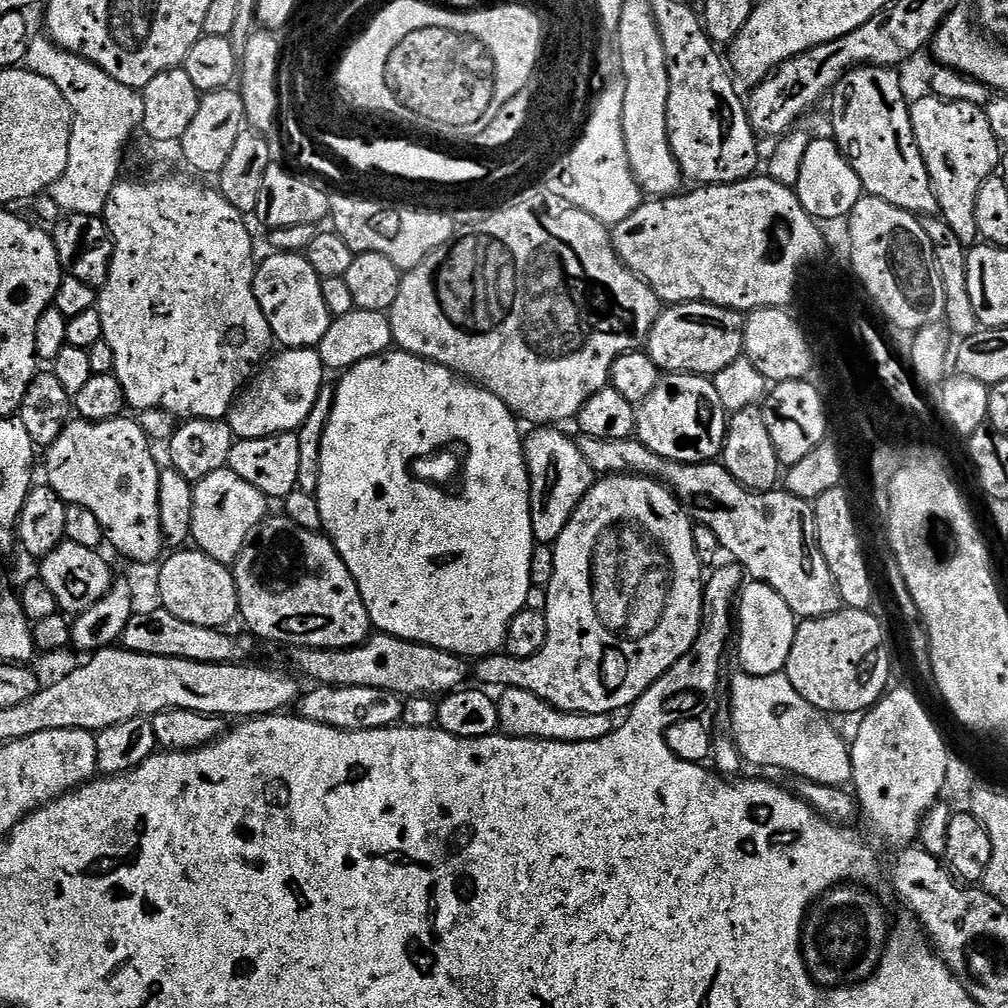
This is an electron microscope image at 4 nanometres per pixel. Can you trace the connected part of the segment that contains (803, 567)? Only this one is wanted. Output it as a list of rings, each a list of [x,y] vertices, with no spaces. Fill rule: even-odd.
[[[581,435],[578,443],[586,462],[596,474],[651,474],[675,492],[680,499],[684,511],[692,517],[696,524],[705,524],[714,534],[718,534],[718,542],[725,553],[728,552],[733,561],[739,564],[745,573],[749,572],[752,580],[760,580],[769,584],[782,598],[786,598],[786,606],[795,612],[797,617],[829,616],[840,611],[842,601],[840,591],[830,574],[830,566],[816,541],[816,514],[813,505],[806,500],[791,496],[787,490],[769,490],[754,492],[744,487],[730,475],[720,462],[707,464],[674,464],[654,454],[645,444],[635,438],[626,440],[603,440],[593,436]]]

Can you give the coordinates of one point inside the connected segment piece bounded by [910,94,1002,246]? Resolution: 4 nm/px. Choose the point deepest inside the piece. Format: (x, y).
(959, 150)

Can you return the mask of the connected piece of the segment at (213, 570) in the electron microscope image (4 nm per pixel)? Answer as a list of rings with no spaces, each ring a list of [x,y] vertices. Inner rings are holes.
[[[188,550],[173,551],[176,553],[159,565],[160,577],[156,580],[157,586],[160,587],[159,603],[170,614],[174,614],[174,618],[182,618],[182,622],[194,622],[194,626],[227,629],[228,623],[237,619],[240,610],[233,569],[229,565],[219,564],[205,552],[184,551]]]

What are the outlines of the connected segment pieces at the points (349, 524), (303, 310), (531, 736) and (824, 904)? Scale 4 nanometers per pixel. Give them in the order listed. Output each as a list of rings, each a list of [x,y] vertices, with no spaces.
[[[389,350],[380,356],[366,358],[347,369],[341,376],[344,377],[341,378],[340,385],[335,385],[334,388],[336,401],[322,438],[322,466],[314,495],[318,510],[322,510],[323,531],[346,562],[362,594],[362,602],[366,606],[368,617],[372,619],[373,629],[385,636],[397,636],[465,658],[497,655],[503,649],[510,622],[525,608],[526,596],[532,587],[532,552],[537,547],[536,535],[532,529],[532,480],[528,476],[528,461],[524,458],[525,437],[522,432],[520,436],[521,421],[517,413],[489,388],[446,366],[409,352]]]
[[[273,251],[272,256],[261,259],[254,274],[254,298],[258,298],[258,306],[262,306],[262,314],[266,314],[266,322],[270,322],[272,339],[281,349],[316,348],[330,330],[333,316],[326,306],[326,298],[322,296],[322,278],[310,266],[307,255],[298,252]]]
[[[505,688],[498,696],[499,731],[505,736],[521,736],[523,740],[561,740],[567,744],[574,742],[594,742],[606,738],[614,730],[613,717],[609,714],[582,714],[563,712],[553,704],[526,690]]]
[[[837,886],[825,892],[808,910],[800,946],[813,980],[831,990],[858,984],[875,972],[888,945],[890,923],[884,908],[864,886]]]

